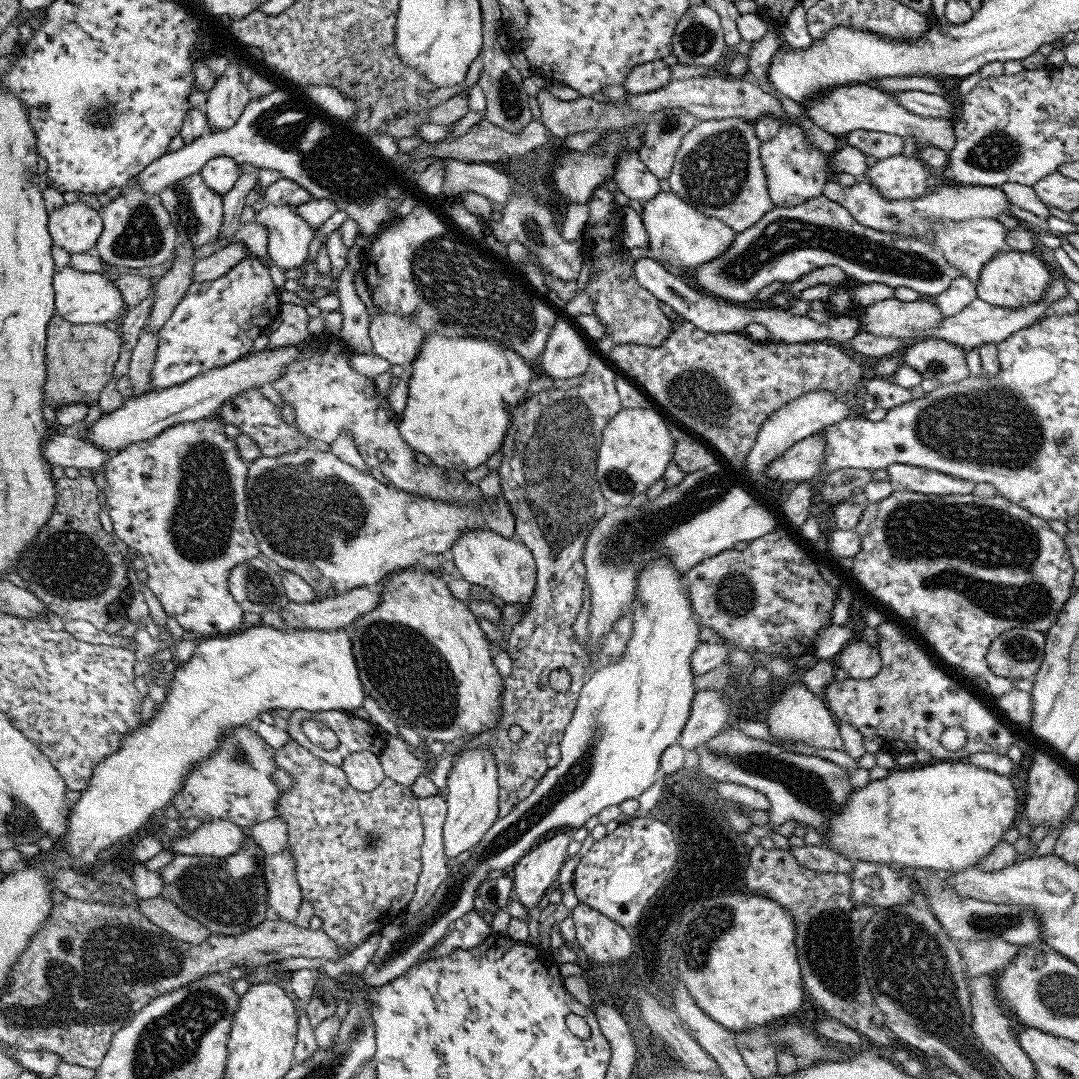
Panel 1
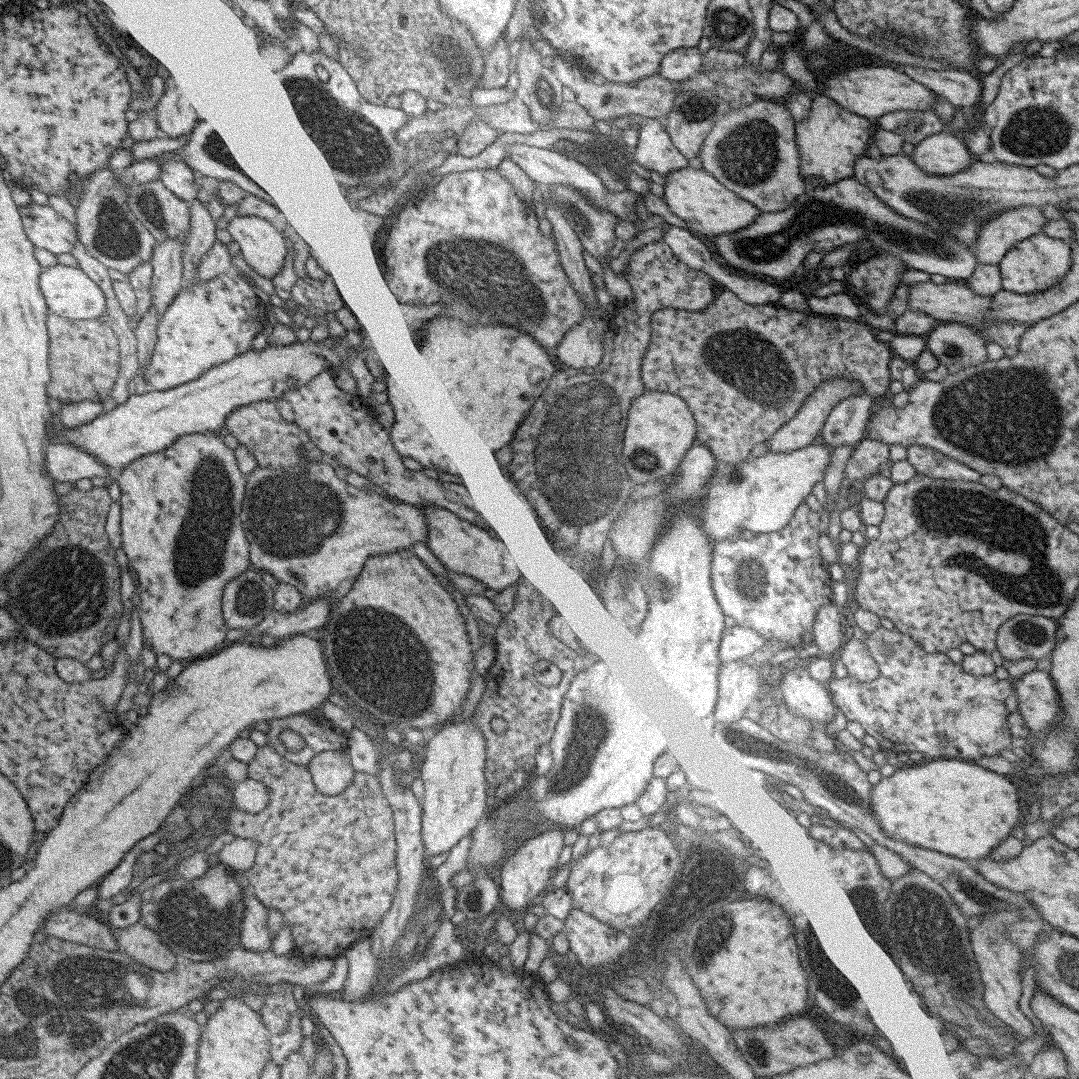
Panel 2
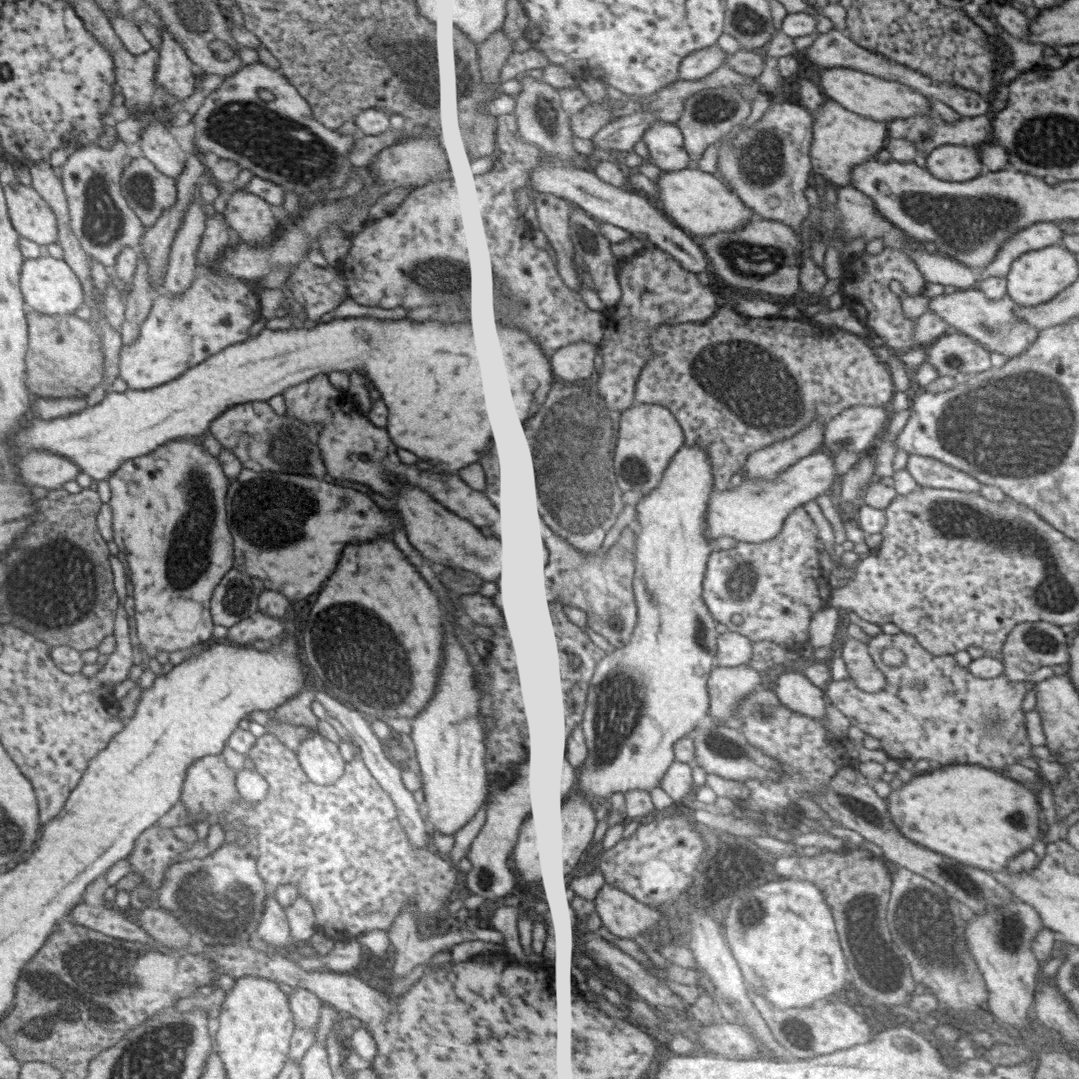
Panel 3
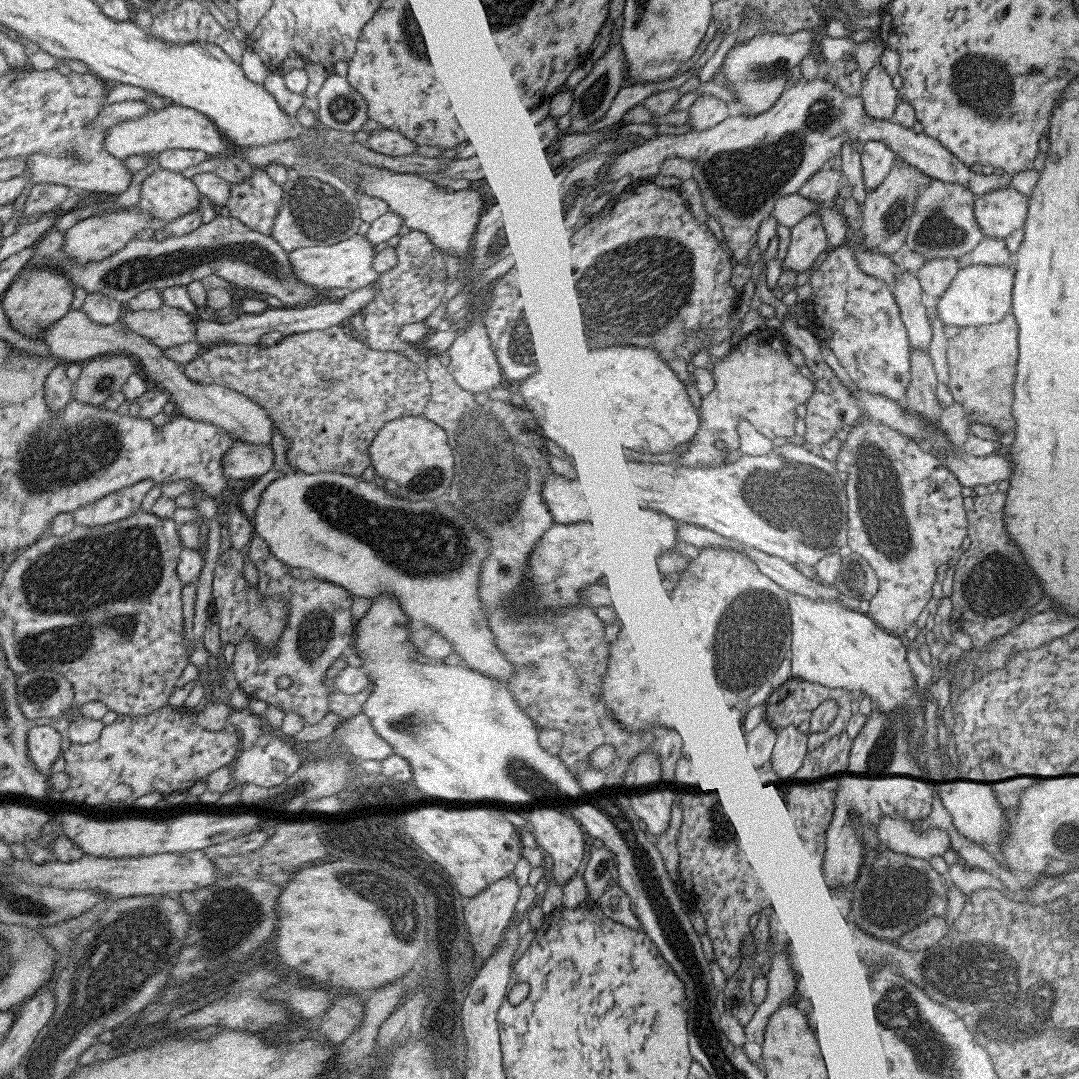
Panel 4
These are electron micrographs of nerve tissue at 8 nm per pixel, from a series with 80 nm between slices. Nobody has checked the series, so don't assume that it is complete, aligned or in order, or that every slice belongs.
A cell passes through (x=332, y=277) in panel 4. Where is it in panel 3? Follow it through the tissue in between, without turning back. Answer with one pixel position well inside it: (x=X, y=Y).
(x=696, y=201)

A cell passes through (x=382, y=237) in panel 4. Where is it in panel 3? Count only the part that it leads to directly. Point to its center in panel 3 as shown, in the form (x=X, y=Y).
(x=663, y=139)

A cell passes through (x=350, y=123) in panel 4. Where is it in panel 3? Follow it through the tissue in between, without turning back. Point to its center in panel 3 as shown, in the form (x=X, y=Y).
(x=747, y=16)

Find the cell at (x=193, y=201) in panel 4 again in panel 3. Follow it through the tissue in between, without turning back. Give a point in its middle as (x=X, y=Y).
(x=956, y=163)

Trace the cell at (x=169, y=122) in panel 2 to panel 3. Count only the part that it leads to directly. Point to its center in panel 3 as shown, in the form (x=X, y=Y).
(x=176, y=73)

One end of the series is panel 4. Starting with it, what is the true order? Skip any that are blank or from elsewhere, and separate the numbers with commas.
4, 1, 2, 3

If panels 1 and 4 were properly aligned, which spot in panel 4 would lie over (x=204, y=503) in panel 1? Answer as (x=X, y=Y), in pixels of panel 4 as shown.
(x=880, y=511)

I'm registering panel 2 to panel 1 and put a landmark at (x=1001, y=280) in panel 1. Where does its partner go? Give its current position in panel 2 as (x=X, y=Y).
(x=1026, y=268)

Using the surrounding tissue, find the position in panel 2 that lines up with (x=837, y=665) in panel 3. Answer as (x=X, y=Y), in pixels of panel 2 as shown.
(x=840, y=656)

